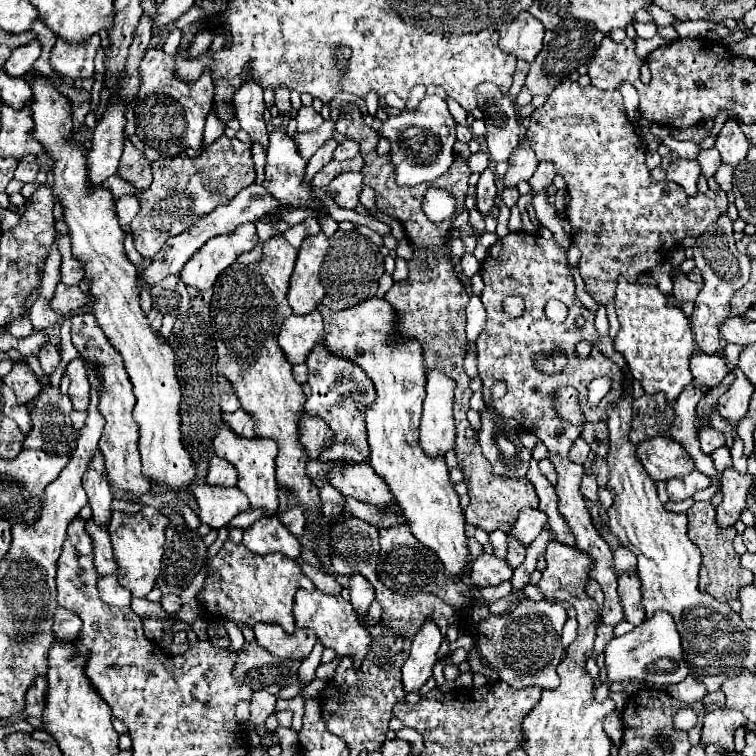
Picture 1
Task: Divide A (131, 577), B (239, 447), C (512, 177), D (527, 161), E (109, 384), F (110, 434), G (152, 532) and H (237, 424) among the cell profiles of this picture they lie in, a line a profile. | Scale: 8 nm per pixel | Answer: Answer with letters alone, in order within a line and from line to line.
A G
B
C D
E F
H

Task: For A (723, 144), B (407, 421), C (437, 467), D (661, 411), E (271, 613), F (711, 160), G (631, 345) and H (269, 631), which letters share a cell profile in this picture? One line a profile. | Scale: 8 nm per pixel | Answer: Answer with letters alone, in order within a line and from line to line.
A
B C
D
E
F
G
H

